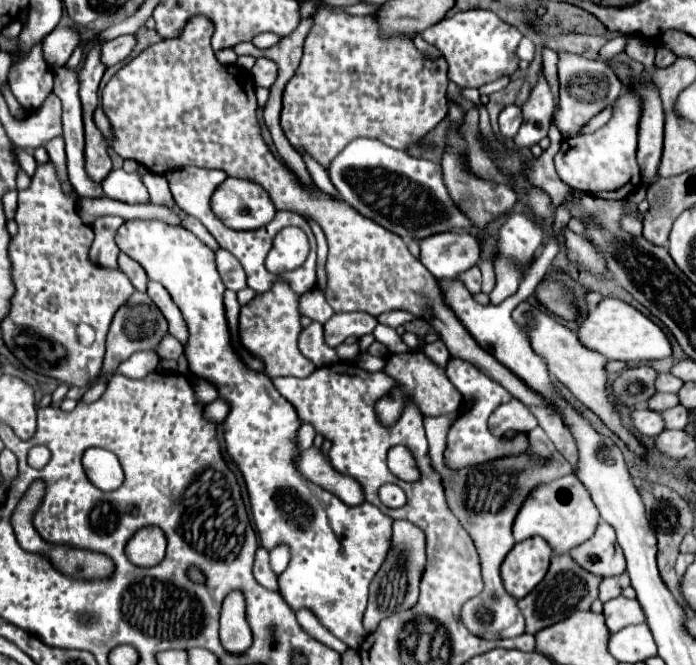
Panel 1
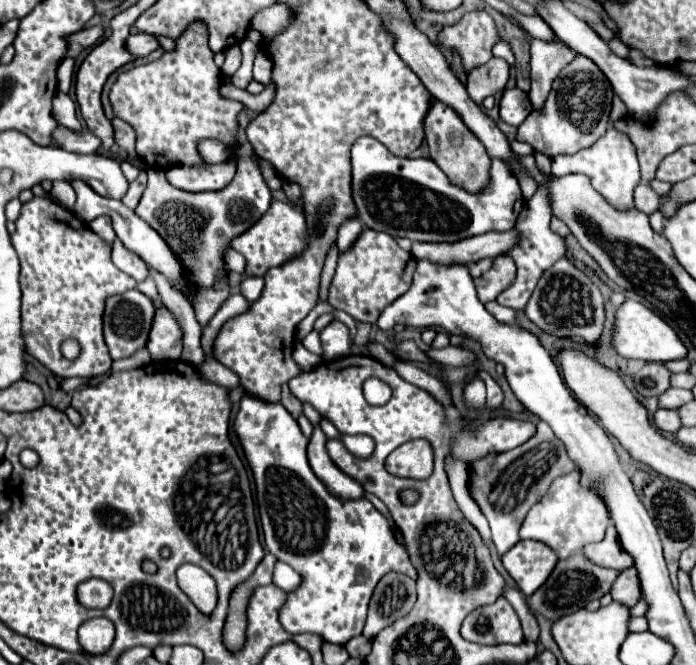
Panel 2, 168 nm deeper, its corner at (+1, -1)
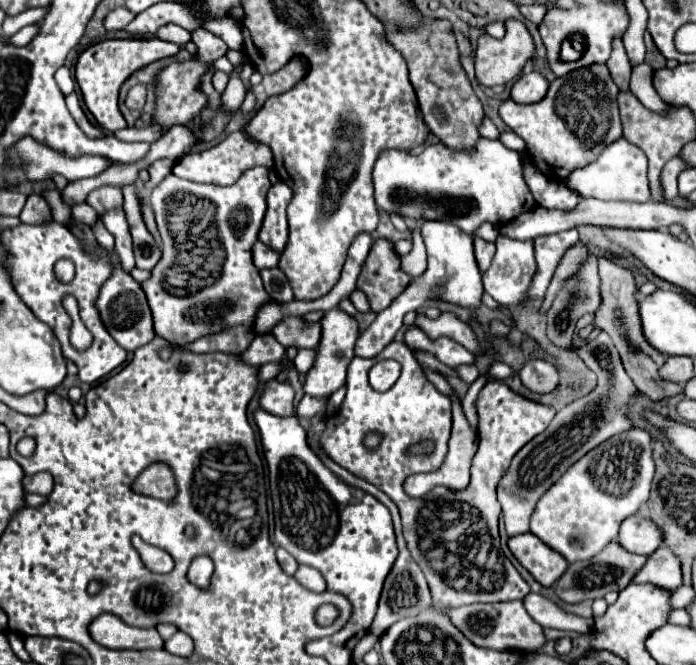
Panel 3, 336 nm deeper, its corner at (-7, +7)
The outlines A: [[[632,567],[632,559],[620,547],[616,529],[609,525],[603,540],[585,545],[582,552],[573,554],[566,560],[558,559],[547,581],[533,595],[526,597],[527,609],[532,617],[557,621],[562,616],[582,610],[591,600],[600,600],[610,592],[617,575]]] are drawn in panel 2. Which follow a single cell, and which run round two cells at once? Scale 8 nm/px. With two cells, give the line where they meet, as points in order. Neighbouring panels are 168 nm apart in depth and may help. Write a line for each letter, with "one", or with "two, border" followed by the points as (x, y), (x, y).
A: two, border (581, 553), (593, 563), (615, 569), (619, 572)

